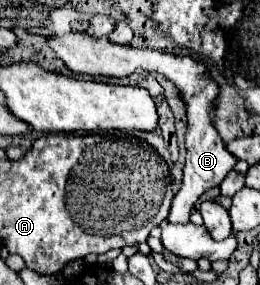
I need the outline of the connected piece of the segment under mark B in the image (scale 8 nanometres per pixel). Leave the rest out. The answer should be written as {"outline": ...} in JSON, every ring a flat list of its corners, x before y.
{"outline":[[67,33,61,37,51,37,49,45,51,45,51,49,55,49,55,53,63,59,63,63,73,73,103,75,103,77,125,77,125,75,133,75,135,71,159,73,177,87,177,91,187,107,187,133,185,133,187,161,183,167,183,187,173,197,167,221,169,223,187,223,195,201,207,189,217,187,225,179,225,175,233,169,233,165,237,163,237,159,225,149,225,143,219,137,219,131,215,129,215,97,219,97,219,85,213,79,213,75,209,73,209,69,205,67,205,63,195,61,187,55,123,47,123,45,111,43,107,37,93,39,83,33]]}

